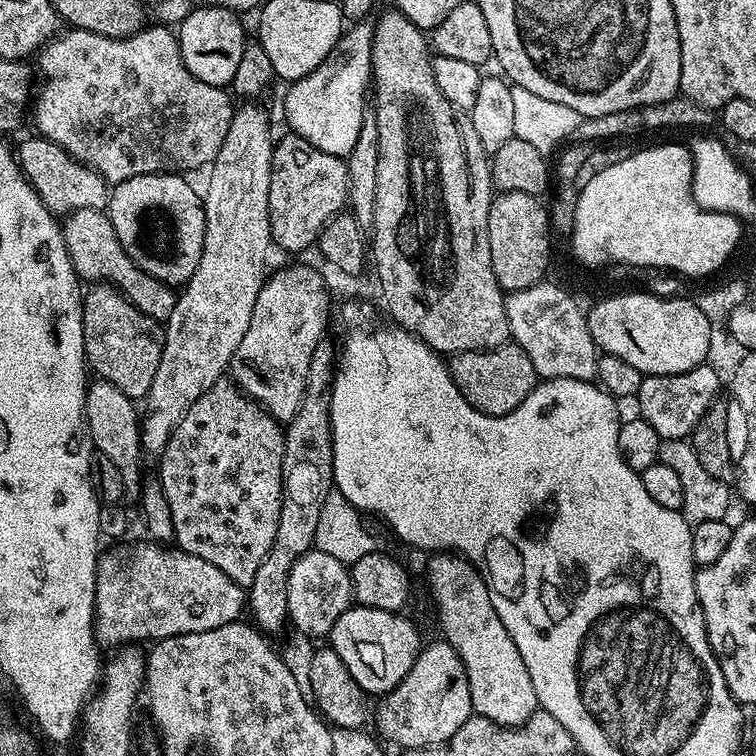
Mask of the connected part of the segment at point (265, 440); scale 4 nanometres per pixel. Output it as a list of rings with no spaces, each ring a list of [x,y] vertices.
[[[222,378],[213,388],[206,390],[206,394],[202,394],[202,398],[198,398],[198,402],[194,402],[194,406],[190,406],[190,410],[186,410],[182,422],[178,422],[174,434],[170,434],[170,442],[166,442],[166,450],[158,458],[158,464],[160,464],[158,479],[166,502],[170,502],[170,518],[174,518],[175,543],[180,551],[189,552],[198,558],[206,558],[206,562],[210,562],[210,566],[218,566],[218,570],[222,570],[222,574],[226,574],[231,580],[242,586],[252,584],[254,574],[258,574],[258,566],[262,566],[266,554],[270,554],[270,546],[274,546],[274,534],[278,534],[278,518],[284,494],[283,457],[284,428],[281,421],[275,420],[251,396],[241,392],[235,383],[229,382],[227,379]]]

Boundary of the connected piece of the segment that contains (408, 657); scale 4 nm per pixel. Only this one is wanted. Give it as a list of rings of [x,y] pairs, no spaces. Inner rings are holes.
[[[350,606],[334,622],[330,633],[330,646],[346,662],[354,682],[366,694],[383,694],[394,690],[410,674],[416,656],[420,653],[420,632],[400,612],[387,612]]]

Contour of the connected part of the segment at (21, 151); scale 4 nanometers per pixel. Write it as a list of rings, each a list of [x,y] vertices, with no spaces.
[[[32,134],[29,140],[21,142],[20,148],[18,144],[14,155],[30,186],[53,214],[67,214],[74,210],[99,212],[107,209],[110,195],[108,181],[103,180],[89,164],[76,160],[62,146],[45,140],[39,134]]]

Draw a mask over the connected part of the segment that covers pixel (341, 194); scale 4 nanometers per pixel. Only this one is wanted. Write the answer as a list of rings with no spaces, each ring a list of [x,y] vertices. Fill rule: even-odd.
[[[287,134],[275,141],[270,174],[270,230],[273,245],[288,252],[300,252],[317,243],[320,232],[348,203],[348,166],[341,157],[310,146],[306,138]]]

